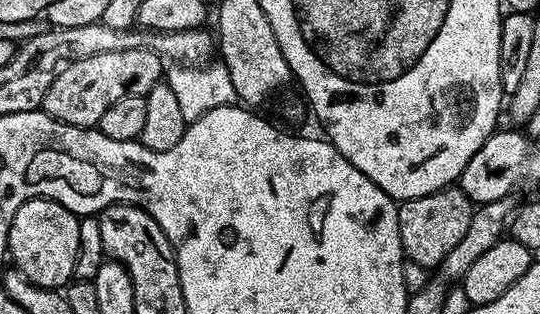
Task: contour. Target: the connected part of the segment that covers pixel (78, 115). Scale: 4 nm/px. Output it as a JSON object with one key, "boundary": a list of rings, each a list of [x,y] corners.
{"boundary":[[[144,47],[97,53],[97,57],[79,59],[57,73],[53,85],[49,85],[45,93],[42,110],[57,121],[74,127],[95,127],[109,105],[114,105],[120,97],[126,95],[146,96],[164,75],[164,60]]]}

